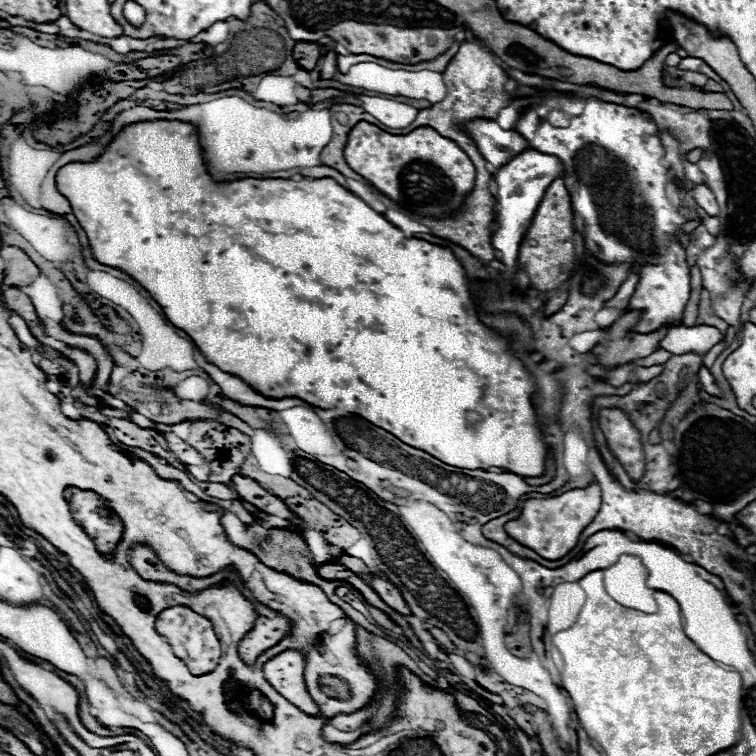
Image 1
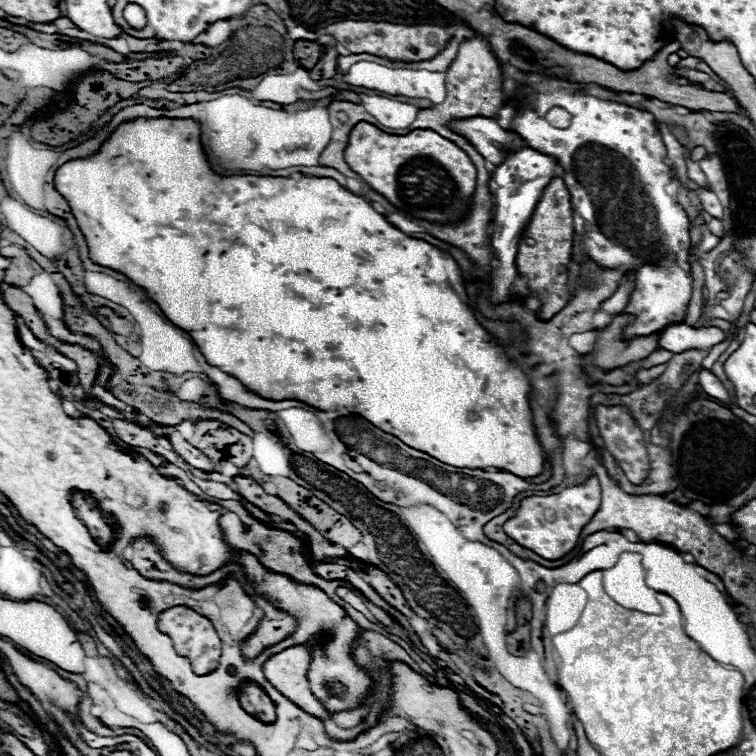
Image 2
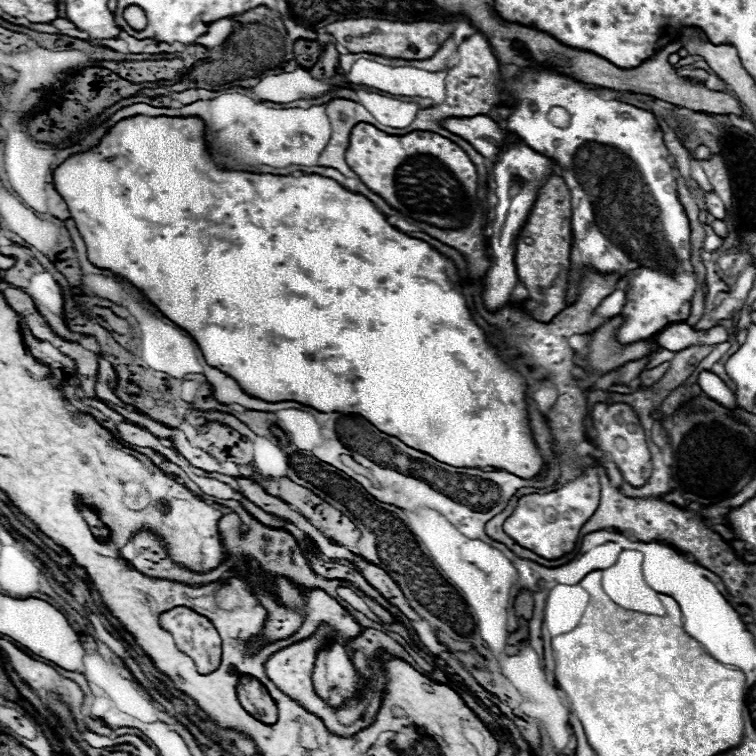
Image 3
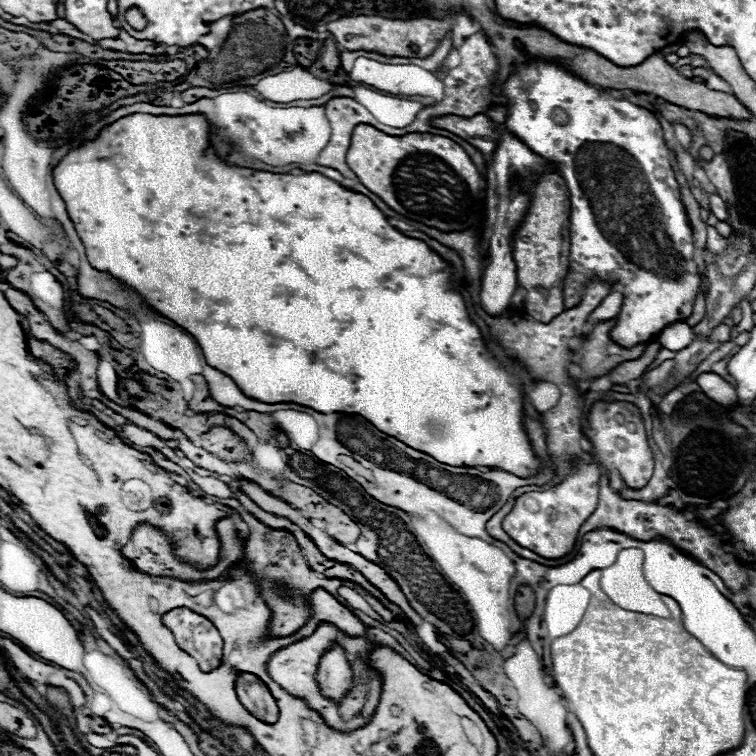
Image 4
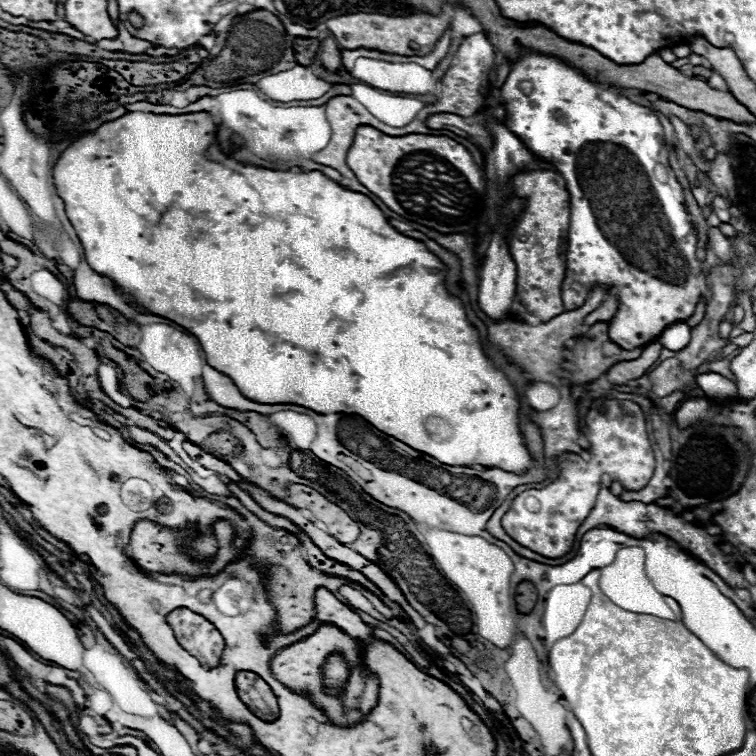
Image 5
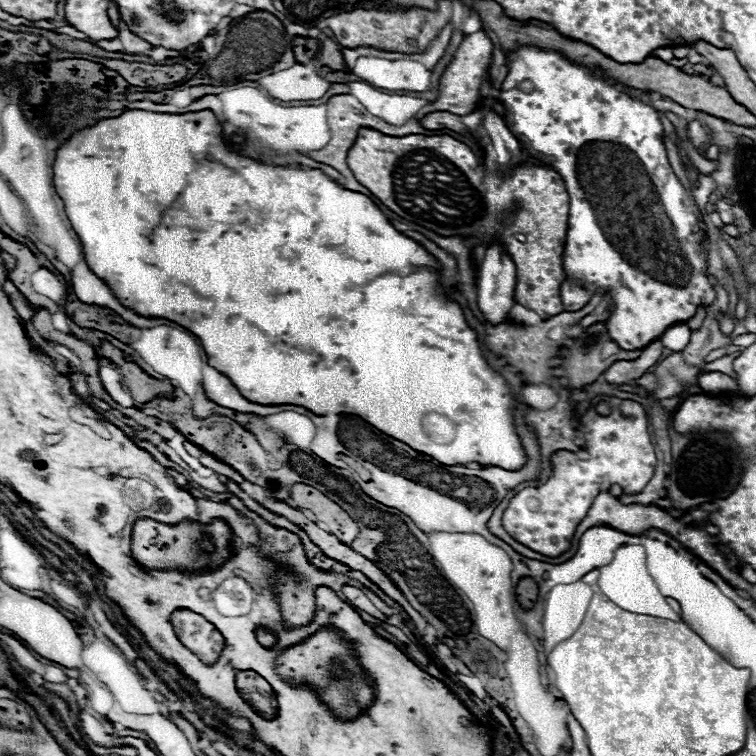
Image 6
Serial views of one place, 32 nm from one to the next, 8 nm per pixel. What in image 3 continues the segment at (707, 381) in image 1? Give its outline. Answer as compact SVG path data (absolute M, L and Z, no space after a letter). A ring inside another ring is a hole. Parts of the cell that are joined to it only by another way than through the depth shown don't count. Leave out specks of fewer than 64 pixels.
M702 372L702 374L698 376L698 384L700 384L700 388L706 392L708 398L716 400L718 404L722 404L722 406L728 408L728 410L736 408L736 396L734 396L734 392L732 392L732 390L724 384L724 380L720 380L716 374L712 374L712 372Z

